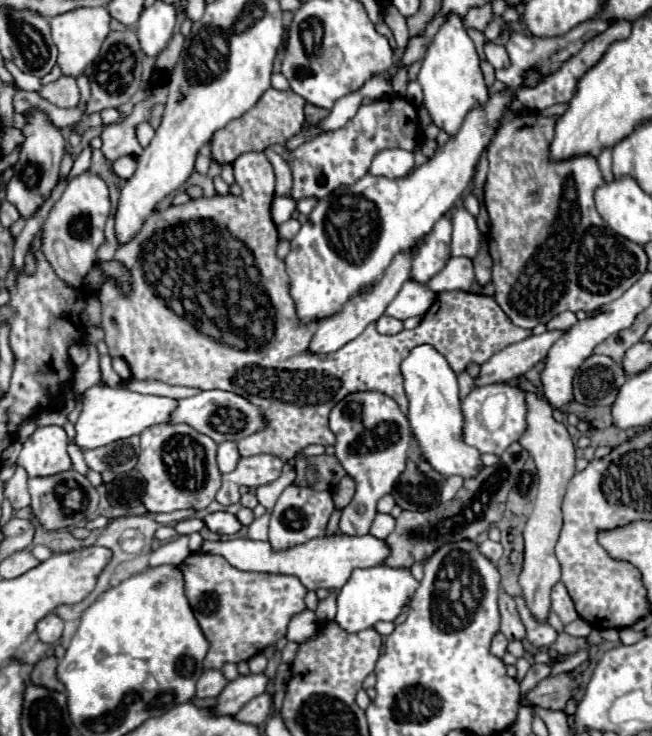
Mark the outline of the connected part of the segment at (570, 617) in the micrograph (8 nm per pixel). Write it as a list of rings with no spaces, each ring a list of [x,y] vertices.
[[[561,582],[551,592],[551,608],[561,618],[563,624],[571,624],[575,618],[579,618],[575,606],[573,606],[573,600],[569,598],[569,594]]]

